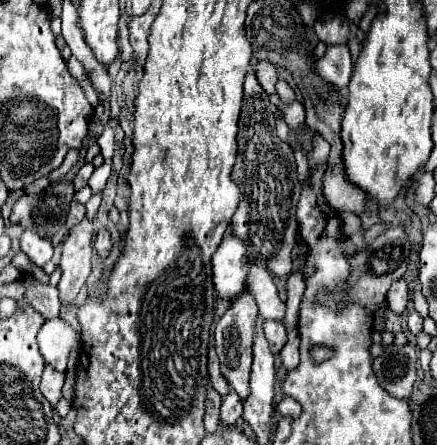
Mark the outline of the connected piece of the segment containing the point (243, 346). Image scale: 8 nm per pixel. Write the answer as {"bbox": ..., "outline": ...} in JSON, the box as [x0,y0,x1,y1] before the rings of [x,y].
{"bbox":[214,290,258,400],"outline":[[[244,290],[228,308],[228,312],[218,320],[214,338],[216,338],[216,354],[220,358],[220,370],[222,376],[228,380],[230,388],[240,396],[240,400],[248,398],[250,394],[250,366],[252,366],[252,334],[254,334],[254,322],[258,316],[258,306],[254,298]]]}

